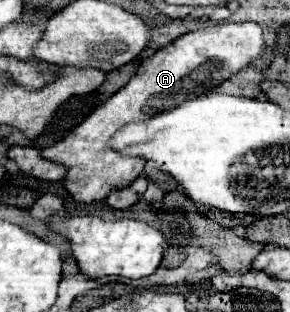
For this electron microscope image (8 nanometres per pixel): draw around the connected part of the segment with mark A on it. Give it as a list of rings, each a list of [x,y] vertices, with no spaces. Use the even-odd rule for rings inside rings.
[[[252,21],[224,23],[184,33],[164,49],[156,51],[150,59],[146,59],[126,87],[122,87],[106,103],[102,103],[66,139],[44,149],[42,157],[68,167],[64,183],[76,201],[102,201],[112,189],[136,181],[146,163],[142,157],[122,157],[118,151],[110,149],[110,139],[118,129],[132,121],[150,119],[160,111],[172,109],[208,91],[214,91],[222,81],[240,73],[252,61],[256,61],[262,55],[264,47],[262,27]]]

